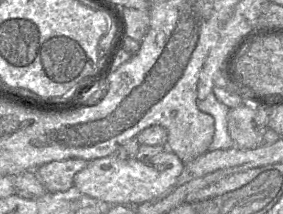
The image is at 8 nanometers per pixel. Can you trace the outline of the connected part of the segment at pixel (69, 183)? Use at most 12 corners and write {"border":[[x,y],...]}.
{"border":[[84,159],[51,161],[35,171],[46,191],[71,194]]}

